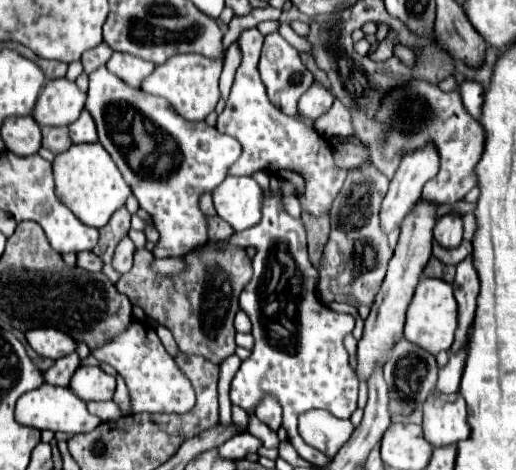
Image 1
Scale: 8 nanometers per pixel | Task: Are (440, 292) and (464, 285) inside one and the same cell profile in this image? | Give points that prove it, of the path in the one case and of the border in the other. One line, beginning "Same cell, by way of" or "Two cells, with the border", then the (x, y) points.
Two cells, with the border (450, 352), (455, 340), (455, 333), (458, 329), (458, 303), (454, 296), (454, 289), (452, 284)

